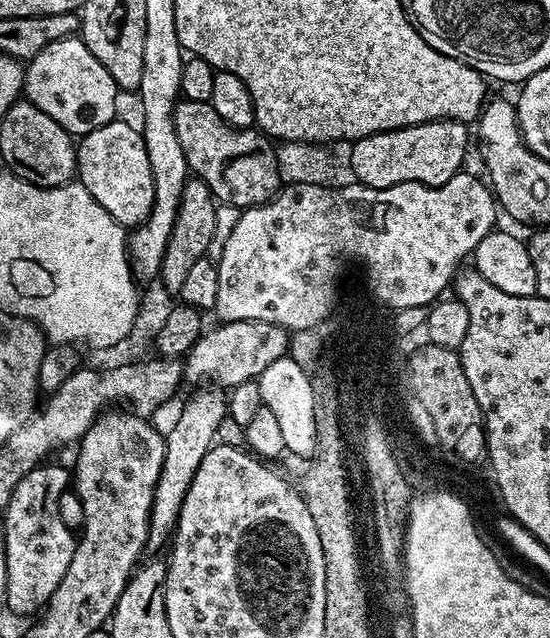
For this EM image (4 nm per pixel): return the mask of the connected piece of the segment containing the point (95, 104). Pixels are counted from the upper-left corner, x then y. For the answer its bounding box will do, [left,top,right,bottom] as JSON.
[25,35,121,135]

